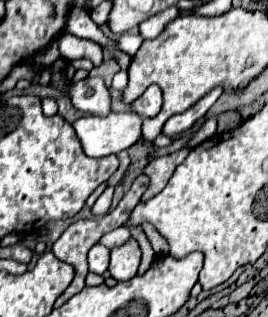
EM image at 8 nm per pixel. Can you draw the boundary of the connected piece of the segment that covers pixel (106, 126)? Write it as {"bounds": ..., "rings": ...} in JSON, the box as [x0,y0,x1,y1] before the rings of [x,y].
{"bounds":[73,112,141,156],"rings":[[[111,112],[109,116],[83,116],[73,122],[87,156],[119,154],[141,138],[141,116],[135,112]]]}

